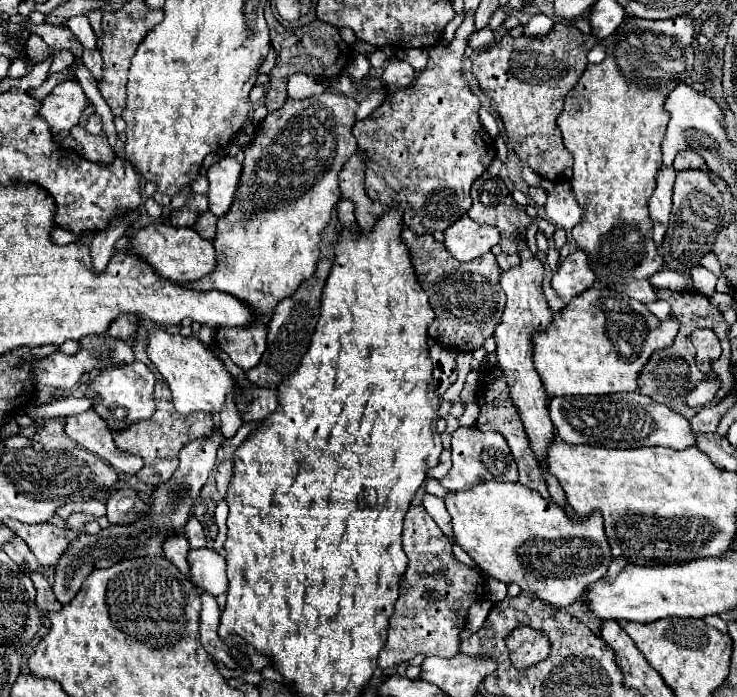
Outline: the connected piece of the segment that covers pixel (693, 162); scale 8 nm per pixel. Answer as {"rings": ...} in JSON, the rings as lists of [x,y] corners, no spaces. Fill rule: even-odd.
{"rings":[[[691,149],[689,151],[679,151],[677,157],[675,157],[675,163],[673,163],[675,171],[681,171],[681,169],[701,169],[703,165],[705,165],[703,157],[699,153],[691,151]]]}

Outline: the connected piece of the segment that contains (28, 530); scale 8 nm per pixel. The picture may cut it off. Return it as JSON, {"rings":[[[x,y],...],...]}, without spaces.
{"rings":[[[3,521],[19,539],[23,539],[31,553],[35,555],[35,559],[39,561],[39,565],[43,567],[53,567],[61,553],[67,549],[69,541],[73,541],[77,537],[77,531],[65,529],[65,527],[55,527],[51,523],[35,523],[35,525],[27,525],[21,521]]]}

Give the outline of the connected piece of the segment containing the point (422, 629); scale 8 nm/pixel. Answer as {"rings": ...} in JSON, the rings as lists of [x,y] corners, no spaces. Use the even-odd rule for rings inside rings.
{"rings":[[[411,505],[405,515],[403,551],[409,557],[409,565],[399,581],[399,599],[389,617],[387,643],[377,657],[381,669],[409,661],[419,653],[425,657],[457,655],[461,643],[459,633],[465,629],[467,611],[485,597],[485,577],[455,559],[451,541],[441,533],[423,505]]]}

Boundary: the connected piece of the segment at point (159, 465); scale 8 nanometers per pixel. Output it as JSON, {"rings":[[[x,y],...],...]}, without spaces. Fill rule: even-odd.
{"rings":[[[157,381],[155,385],[155,405],[157,411],[153,413],[151,419],[147,421],[137,421],[133,425],[129,425],[127,429],[121,429],[113,435],[115,445],[121,451],[133,453],[143,457],[145,467],[141,469],[141,473],[137,475],[141,481],[149,483],[149,485],[161,485],[165,481],[169,481],[179,465],[179,451],[181,447],[185,447],[187,443],[201,439],[209,433],[213,433],[213,419],[209,413],[191,413],[191,415],[181,415],[175,411],[173,401],[171,401],[171,393],[169,387],[165,385],[165,381]]]}

